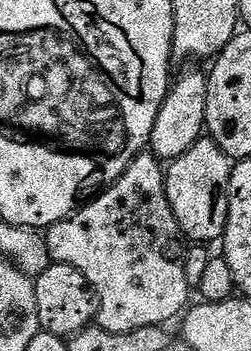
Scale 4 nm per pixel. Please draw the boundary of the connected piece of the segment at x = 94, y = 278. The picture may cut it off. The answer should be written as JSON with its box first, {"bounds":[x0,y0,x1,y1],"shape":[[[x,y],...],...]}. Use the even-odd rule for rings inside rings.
{"bounds":[45,153,192,333],"shape":[[[143,153],[136,156],[118,180],[110,187],[107,187],[105,191],[95,195],[85,205],[79,207],[74,214],[50,226],[45,232],[45,236],[51,260],[56,263],[63,263],[64,265],[72,265],[72,269],[79,271],[90,282],[90,287],[94,291],[96,300],[97,326],[104,328],[108,333],[132,333],[136,329],[144,329],[145,327],[162,327],[166,325],[169,319],[176,318],[175,320],[177,320],[187,310],[188,304],[191,302],[189,299],[190,295],[192,295],[192,288],[188,285],[188,277],[184,277],[184,265],[186,264],[187,253],[187,248],[185,246],[182,247],[184,236],[180,225],[176,221],[176,213],[172,213],[172,209],[168,205],[166,173],[163,164],[160,162],[158,156],[153,153]]]}

